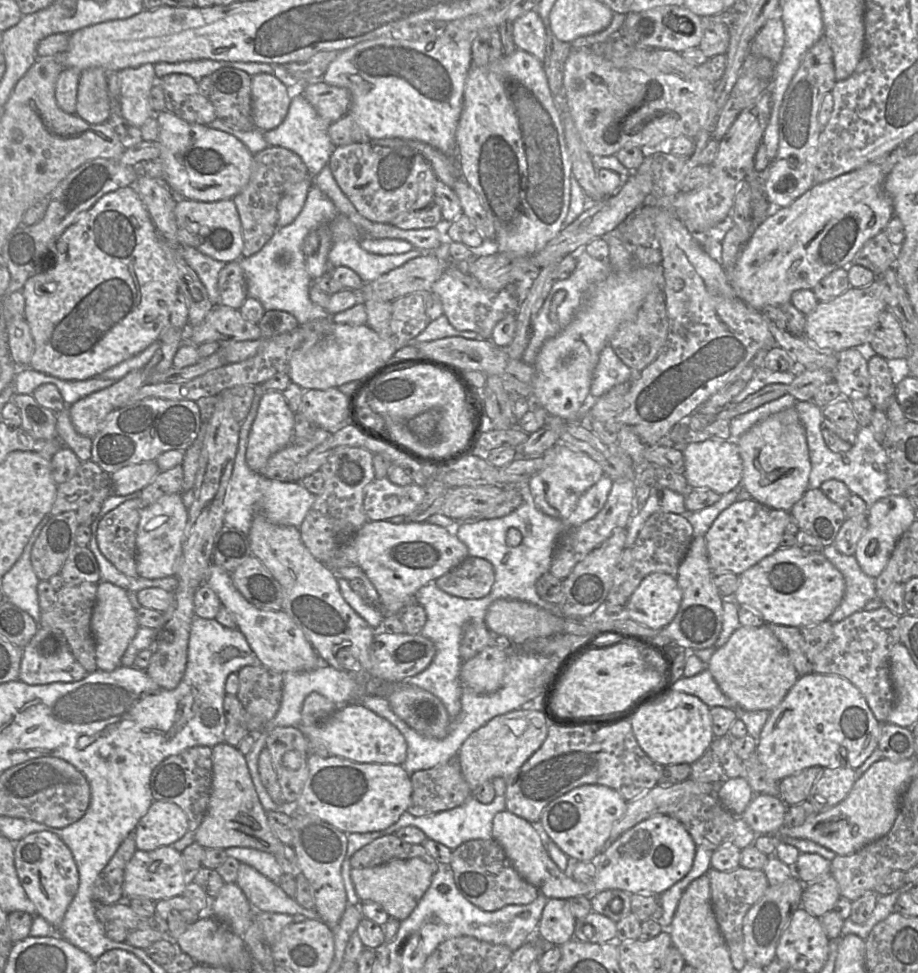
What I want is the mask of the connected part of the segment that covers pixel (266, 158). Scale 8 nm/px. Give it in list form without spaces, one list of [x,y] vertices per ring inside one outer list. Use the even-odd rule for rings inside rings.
[[[268,146],[261,152],[253,154],[249,181],[242,191],[232,198],[242,226],[242,257],[254,255],[272,238],[278,229],[280,200],[295,184],[309,177],[309,170],[302,159],[289,149]]]

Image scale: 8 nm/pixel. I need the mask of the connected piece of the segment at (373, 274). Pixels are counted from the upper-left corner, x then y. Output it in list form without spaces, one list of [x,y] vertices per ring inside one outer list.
[[[350,238],[335,242],[328,260],[335,268],[345,266],[352,269],[364,283],[368,283],[413,258],[434,254],[433,251],[414,248],[404,254],[377,255],[365,251],[359,240]]]

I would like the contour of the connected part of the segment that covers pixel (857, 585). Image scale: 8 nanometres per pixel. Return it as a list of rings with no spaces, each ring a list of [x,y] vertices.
[[[833,545],[824,547],[821,553],[840,571],[846,584],[840,605],[828,618],[835,624],[863,610],[870,600],[877,598],[875,578],[861,570],[854,555],[841,554]]]

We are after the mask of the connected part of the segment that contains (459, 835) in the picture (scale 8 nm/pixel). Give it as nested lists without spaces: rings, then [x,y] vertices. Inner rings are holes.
[[[496,795],[493,801],[489,804],[482,804],[474,796],[471,796],[465,803],[451,810],[441,811],[420,817],[415,817],[406,811],[400,816],[396,823],[392,824],[384,830],[367,833],[347,834],[348,846],[341,866],[341,876],[343,879],[348,903],[355,906],[359,906],[361,903],[358,895],[356,894],[350,876],[350,871],[352,869],[350,865],[350,858],[355,852],[357,852],[365,845],[371,843],[373,840],[385,835],[391,835],[402,827],[415,826],[422,830],[428,839],[439,842],[453,851],[461,844],[470,840],[491,839],[493,818],[498,812],[504,810],[506,810],[506,799],[504,796]]]

